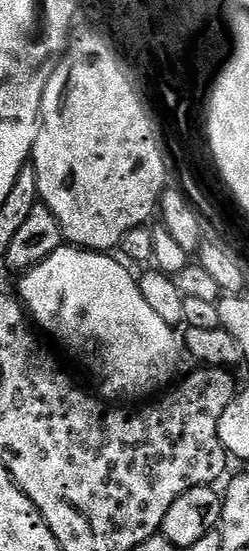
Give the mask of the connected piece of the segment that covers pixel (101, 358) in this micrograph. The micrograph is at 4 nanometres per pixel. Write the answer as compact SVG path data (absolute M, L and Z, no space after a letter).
M62 247L55 250L43 263L33 269L26 269L20 274L18 281L21 282L18 283L16 292L30 318L42 330L45 328L63 348L70 349L89 368L89 373L97 384L96 392L106 402L129 403L125 401L133 401L136 397L149 399L178 380L181 353L183 357L183 341L178 330L163 323L163 319L155 315L155 310L139 291L138 278L132 277L113 255L105 251Z

